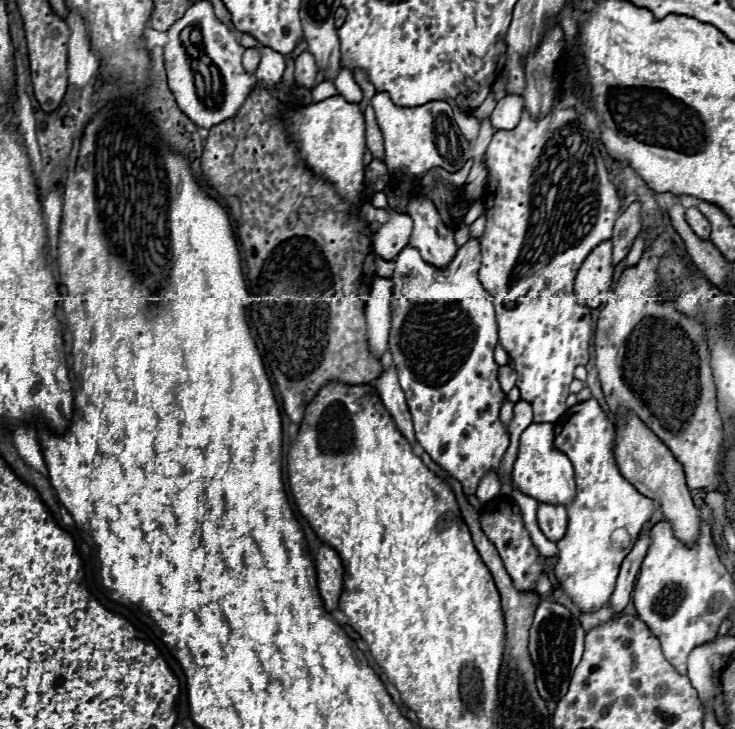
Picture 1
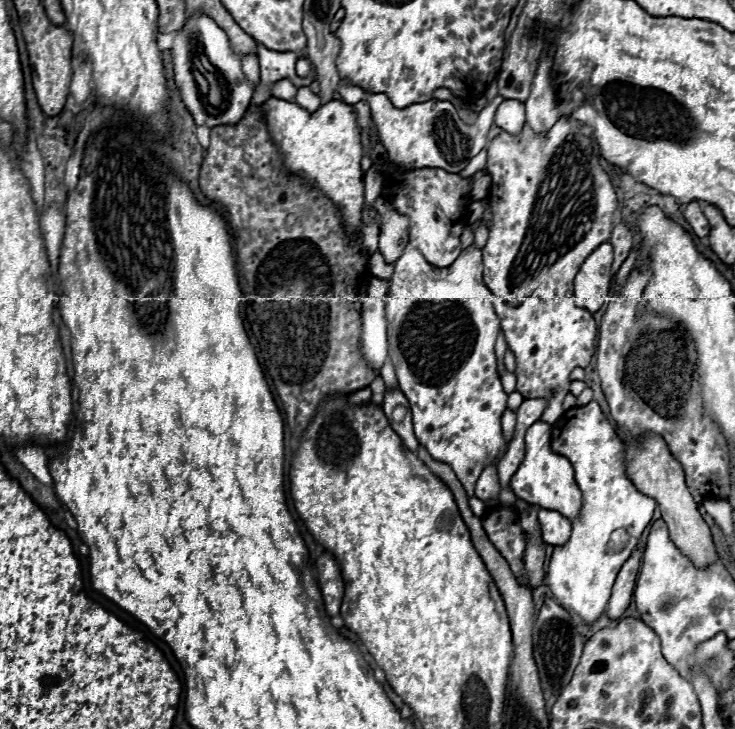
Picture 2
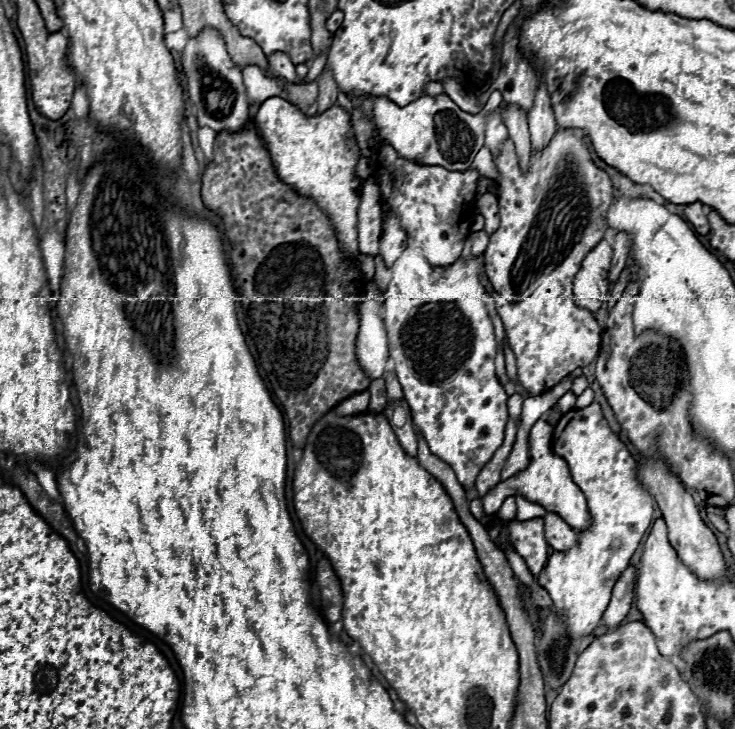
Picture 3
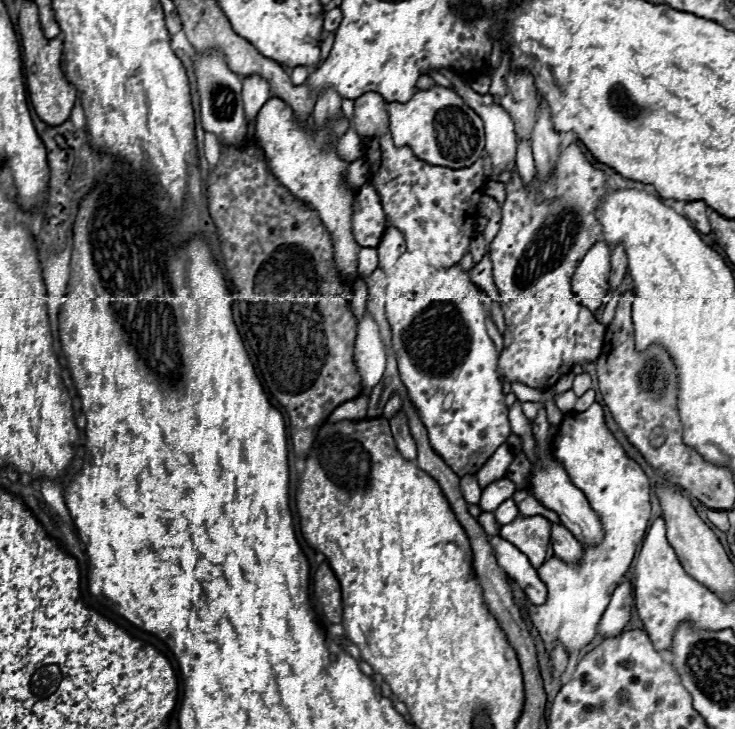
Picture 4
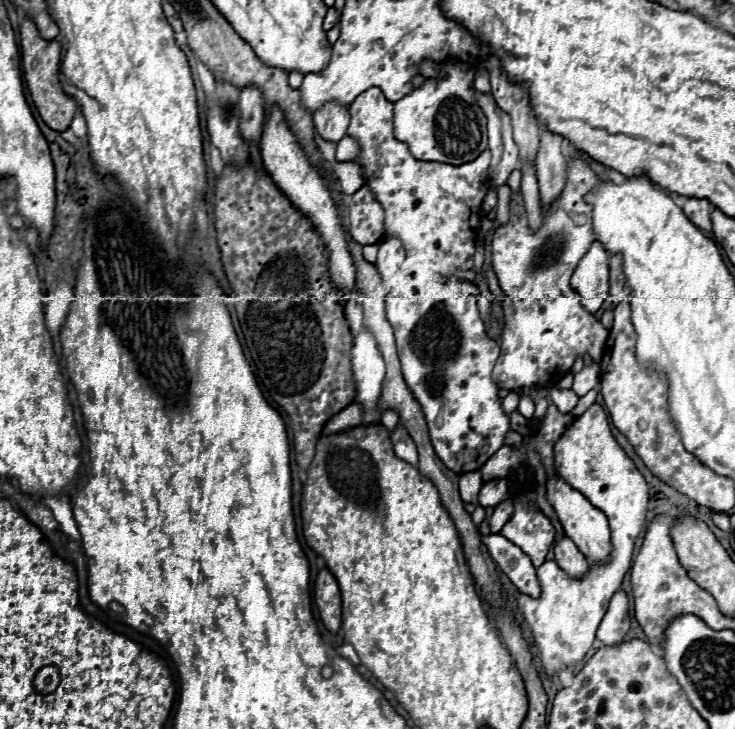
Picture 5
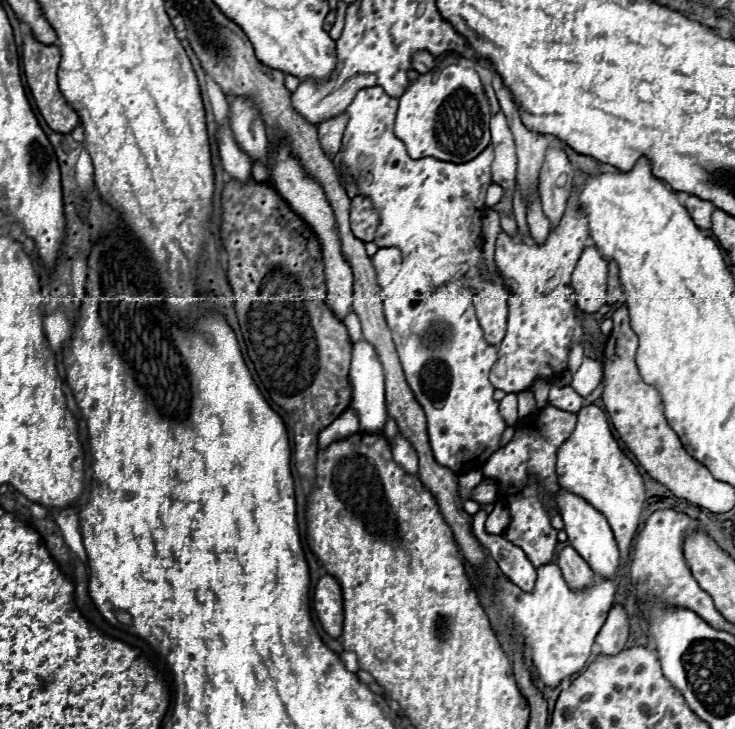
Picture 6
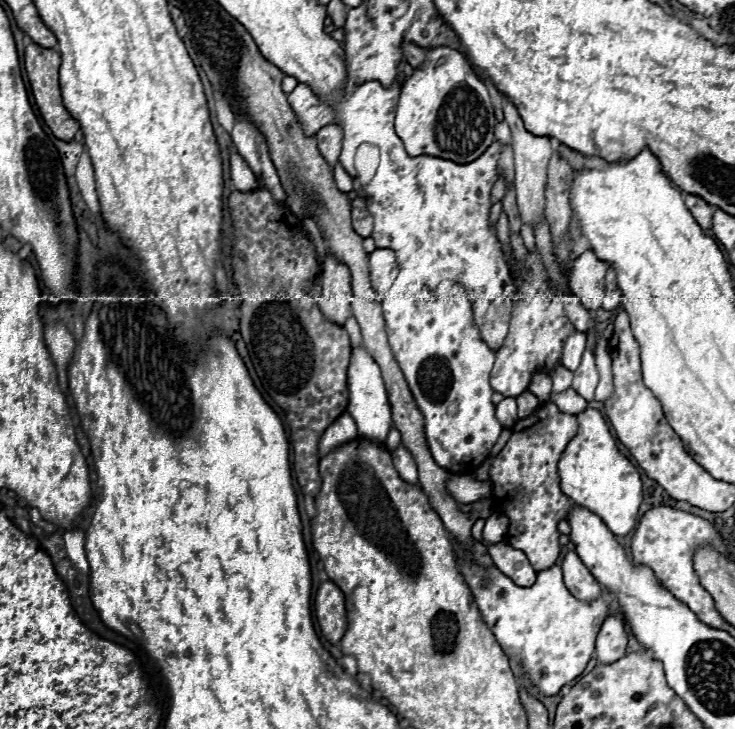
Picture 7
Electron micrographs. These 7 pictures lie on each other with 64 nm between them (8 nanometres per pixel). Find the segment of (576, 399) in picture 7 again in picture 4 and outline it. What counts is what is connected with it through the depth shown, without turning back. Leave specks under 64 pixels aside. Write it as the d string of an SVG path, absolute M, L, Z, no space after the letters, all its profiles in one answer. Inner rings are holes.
M568 390L568 392L564 392L564 394L556 394L556 398L554 398L554 402L556 402L556 406L564 412L564 414L568 414L568 412L572 412L574 410L574 404L576 404L576 394L572 394L572 390Z

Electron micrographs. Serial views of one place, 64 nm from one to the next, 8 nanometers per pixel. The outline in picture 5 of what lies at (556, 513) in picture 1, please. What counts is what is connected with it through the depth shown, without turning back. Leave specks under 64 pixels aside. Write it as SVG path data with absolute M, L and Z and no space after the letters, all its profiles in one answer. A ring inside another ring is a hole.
M566 536L556 538L554 552L556 552L558 566L570 578L582 578L588 572L588 560L582 556L582 552L574 546L574 542L570 538L566 538Z

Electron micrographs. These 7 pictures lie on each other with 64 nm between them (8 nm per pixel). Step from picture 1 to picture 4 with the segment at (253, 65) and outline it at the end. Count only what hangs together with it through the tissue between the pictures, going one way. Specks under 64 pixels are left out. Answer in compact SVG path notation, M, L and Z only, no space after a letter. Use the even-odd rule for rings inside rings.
M260 76L244 78L242 102L244 102L244 114L246 114L248 124L256 122L258 112L268 102L268 98L270 98L270 88L268 88L266 80L262 80Z

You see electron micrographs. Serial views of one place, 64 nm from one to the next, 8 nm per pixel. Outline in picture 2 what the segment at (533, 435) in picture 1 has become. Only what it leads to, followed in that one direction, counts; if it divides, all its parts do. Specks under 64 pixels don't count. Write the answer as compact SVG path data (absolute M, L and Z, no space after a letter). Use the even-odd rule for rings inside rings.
M538 420L528 428L526 458L520 464L520 468L516 470L516 474L512 476L510 488L518 498L522 498L530 504L536 504L546 510L560 510L560 514L564 514L568 520L576 520L580 516L580 508L582 508L582 492L574 482L572 464L564 456L552 452L550 442L552 442L552 426L550 424Z

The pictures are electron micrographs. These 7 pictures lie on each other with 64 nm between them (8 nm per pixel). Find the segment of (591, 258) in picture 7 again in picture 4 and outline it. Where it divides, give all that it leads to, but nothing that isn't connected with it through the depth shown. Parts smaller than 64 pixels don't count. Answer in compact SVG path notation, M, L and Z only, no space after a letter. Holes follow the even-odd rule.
M596 242L588 254L580 260L572 276L572 292L588 310L598 310L608 294L608 274L610 274L610 248L606 242Z

